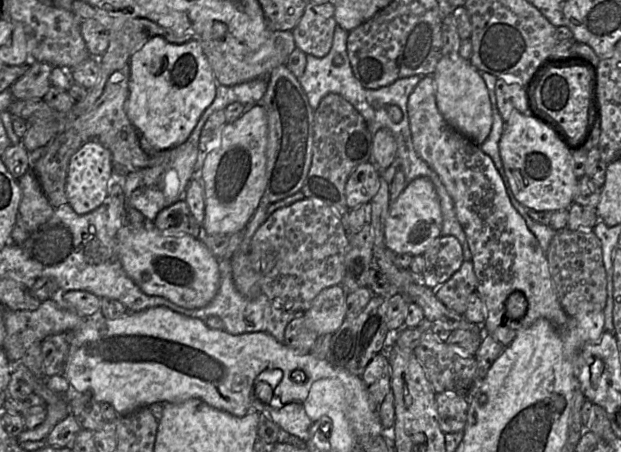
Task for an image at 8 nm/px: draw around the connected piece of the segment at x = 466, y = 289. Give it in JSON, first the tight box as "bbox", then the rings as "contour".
{"bbox":[435,260,477,315],"contour":[[[464,260],[450,279],[435,289],[437,298],[450,310],[465,315],[470,295],[477,291],[477,277],[472,260]]]}

